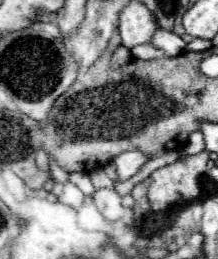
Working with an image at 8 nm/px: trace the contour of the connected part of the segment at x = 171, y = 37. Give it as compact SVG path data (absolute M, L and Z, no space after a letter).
M157 29L149 43L153 47L161 49L167 57L177 57L177 55L181 55L185 51L185 41L179 35L175 35L171 31L165 31L165 29Z

